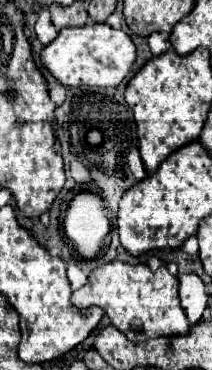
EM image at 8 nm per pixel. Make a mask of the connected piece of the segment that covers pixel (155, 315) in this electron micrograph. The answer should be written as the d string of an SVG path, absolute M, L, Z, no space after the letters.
M120 260L106 262L90 272L88 282L82 288L72 292L72 304L78 308L100 306L110 322L134 344L156 336L186 334L190 328L178 298L178 278L170 274L166 266L152 272L148 264L128 264Z

